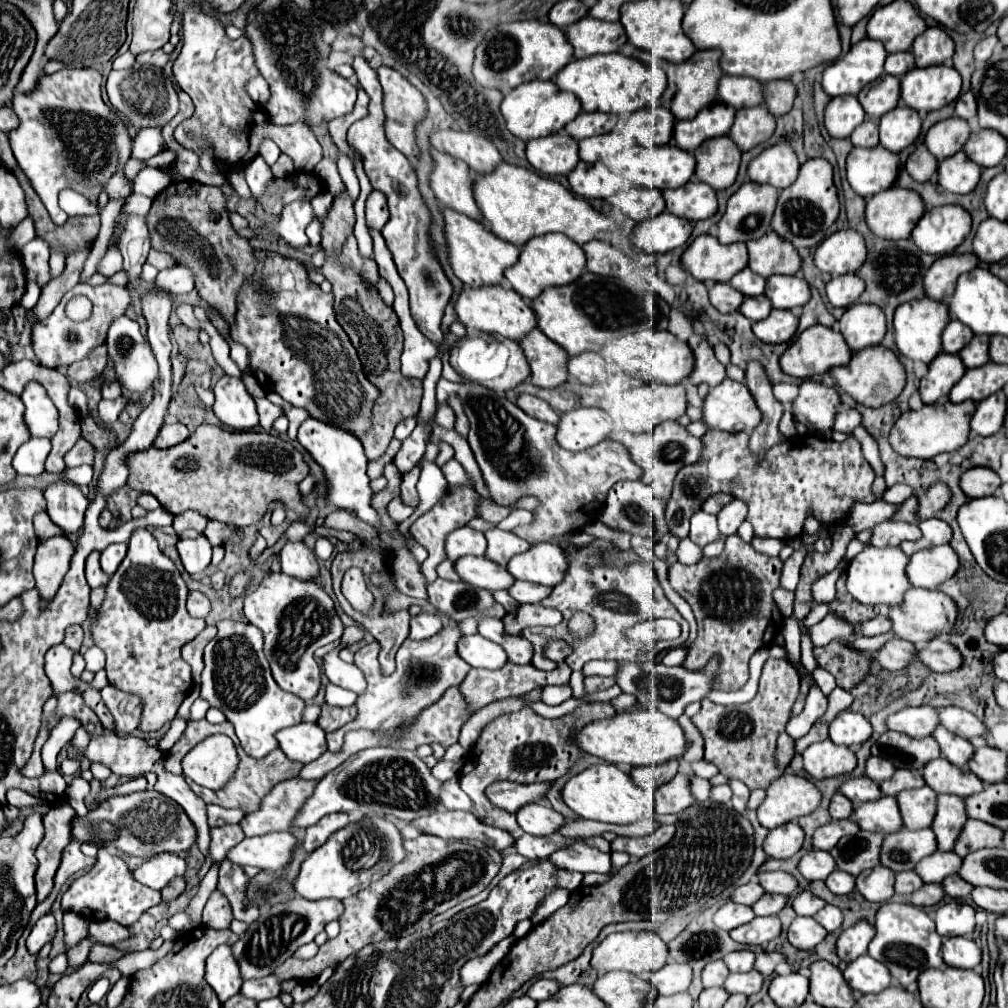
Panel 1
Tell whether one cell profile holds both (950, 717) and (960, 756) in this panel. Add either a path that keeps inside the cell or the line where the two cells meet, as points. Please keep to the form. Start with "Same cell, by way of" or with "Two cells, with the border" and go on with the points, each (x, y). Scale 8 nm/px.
Two cells, with the border (940, 725), (947, 728), (947, 730), (950, 730), (953, 734), (957, 734), (957, 736), (960, 736), (961, 738), (966, 738), (967, 740), (970, 740)

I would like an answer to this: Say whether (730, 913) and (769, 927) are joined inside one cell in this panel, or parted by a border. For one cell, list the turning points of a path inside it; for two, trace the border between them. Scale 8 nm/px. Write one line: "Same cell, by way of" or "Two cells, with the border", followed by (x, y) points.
Two cells, with the border (729, 933), (731, 930), (734, 930), (735, 928), (742, 926), (743, 924), (751, 923), (751, 920), (754, 920), (756, 917)

